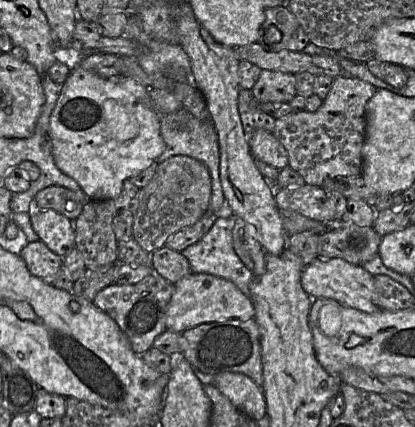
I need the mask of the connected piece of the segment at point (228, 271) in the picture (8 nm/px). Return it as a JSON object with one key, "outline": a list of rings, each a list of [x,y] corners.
{"outline":[[[217,218],[211,229],[196,243],[181,251],[190,264],[192,272],[212,274],[234,283],[242,293],[249,295],[254,273],[240,260],[233,248],[233,219]]]}

